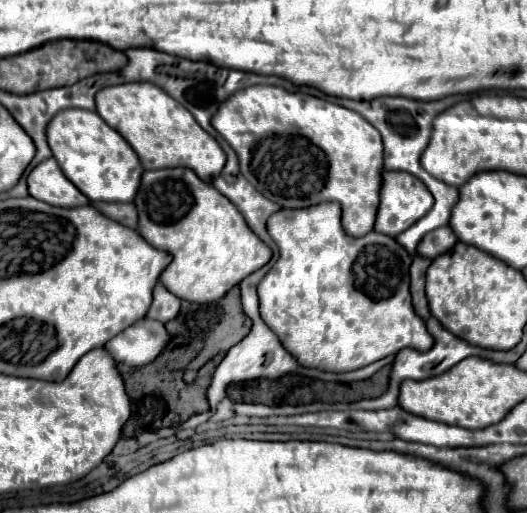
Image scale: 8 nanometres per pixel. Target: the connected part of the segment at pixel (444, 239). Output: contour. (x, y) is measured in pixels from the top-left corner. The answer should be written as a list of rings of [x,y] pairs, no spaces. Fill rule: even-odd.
[[[439,227],[439,229],[427,233],[425,239],[421,239],[415,253],[425,259],[435,259],[437,255],[449,251],[449,247],[453,247],[455,243],[457,243],[457,239],[455,239],[453,231],[449,231],[449,227]]]

